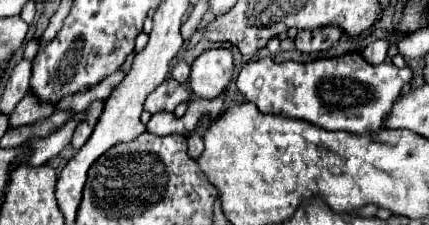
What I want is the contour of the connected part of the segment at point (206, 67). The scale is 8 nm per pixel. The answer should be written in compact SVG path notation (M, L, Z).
M227 48L203 52L191 64L191 90L199 98L219 96L233 76L233 54Z

